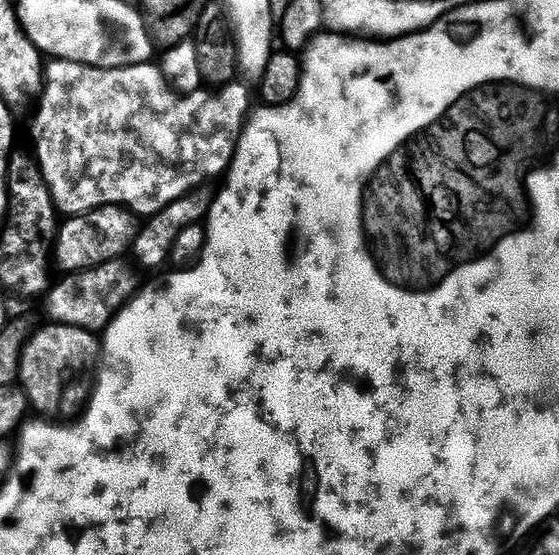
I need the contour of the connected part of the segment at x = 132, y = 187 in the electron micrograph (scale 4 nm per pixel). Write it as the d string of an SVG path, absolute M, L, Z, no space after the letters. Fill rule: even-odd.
M51 58L44 67L40 98L34 115L32 151L42 166L54 206L63 216L82 215L97 207L124 207L138 217L160 213L186 194L183 191L138 191L144 189L144 181L162 177L164 173L194 175L196 157L200 157L200 163L202 157L206 157L206 89L179 93L161 66L153 62L131 67L93 67ZM62 175L70 175L72 181L90 183L90 191L74 191L74 183L62 179Z

